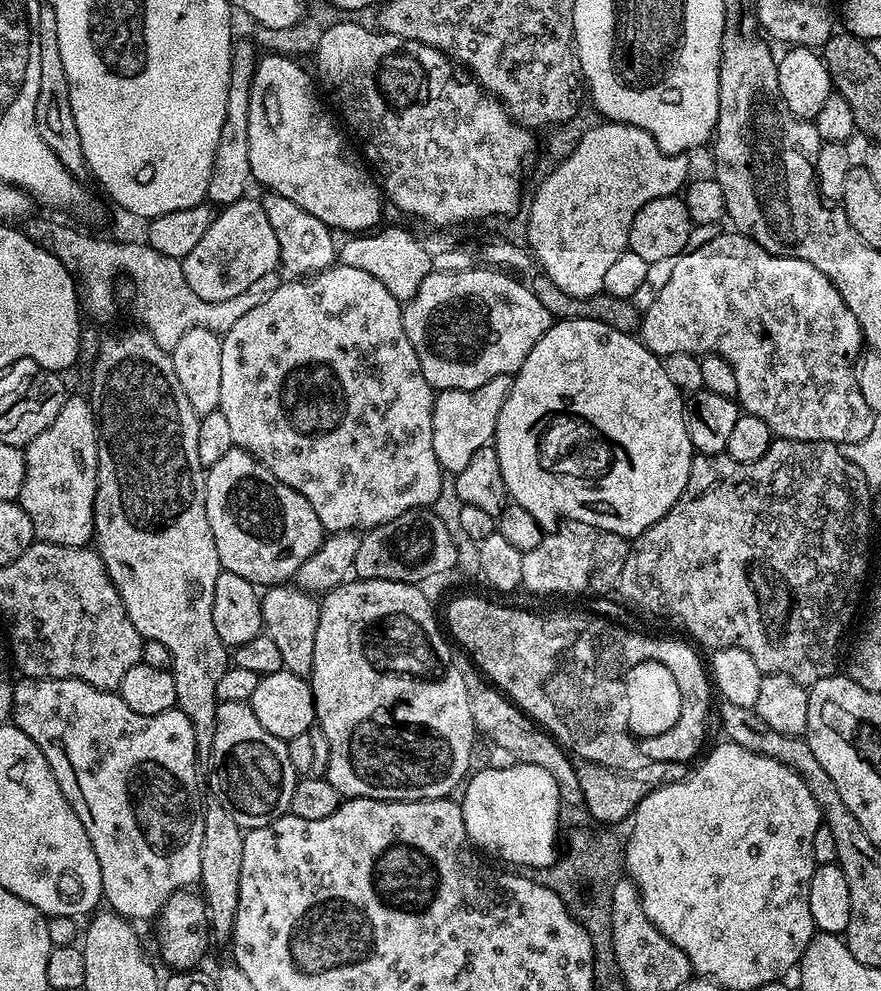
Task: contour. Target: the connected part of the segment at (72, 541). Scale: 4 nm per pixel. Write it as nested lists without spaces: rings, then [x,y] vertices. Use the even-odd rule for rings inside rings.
[[[76,394],[69,395],[68,400],[58,410],[58,418],[38,434],[24,448],[24,481],[20,487],[18,502],[34,526],[37,537],[45,544],[83,548],[91,545],[96,530],[96,489],[100,470],[100,438],[98,421],[91,403],[88,404]]]

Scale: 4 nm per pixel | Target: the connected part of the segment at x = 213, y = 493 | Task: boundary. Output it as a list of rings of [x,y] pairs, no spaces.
[[[233,446],[226,453],[225,457],[220,458],[212,468],[207,469],[204,493],[206,494],[206,518],[210,518],[210,530],[214,534],[214,546],[218,546],[218,558],[220,559],[221,569],[225,572],[238,574],[238,578],[246,578],[251,584],[271,586],[291,581],[295,577],[296,571],[320,549],[320,543],[324,541],[326,535],[324,527],[318,518],[318,514],[314,514],[310,502],[306,502],[306,498],[302,498],[302,494],[298,494],[298,490],[286,486],[286,482],[274,478],[274,474],[270,474],[270,470],[262,461],[256,460],[242,448]]]

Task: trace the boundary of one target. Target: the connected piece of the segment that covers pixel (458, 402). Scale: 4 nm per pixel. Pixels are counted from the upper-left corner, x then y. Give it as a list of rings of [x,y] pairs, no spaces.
[[[499,376],[490,378],[490,382],[474,390],[446,388],[435,393],[436,401],[432,411],[434,454],[445,473],[455,474],[462,471],[470,462],[470,458],[478,454],[478,450],[493,443],[498,416],[502,414],[502,406],[510,394],[512,381],[512,376]]]

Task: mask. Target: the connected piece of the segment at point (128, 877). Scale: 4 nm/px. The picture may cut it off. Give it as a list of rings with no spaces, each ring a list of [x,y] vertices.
[[[31,678],[17,679],[12,686],[12,714],[11,723],[22,730],[42,750],[46,762],[50,762],[50,770],[54,770],[54,778],[58,778],[58,786],[62,786],[62,794],[70,802],[70,806],[78,814],[82,826],[86,826],[86,834],[94,846],[94,854],[98,858],[98,866],[102,870],[102,896],[107,907],[117,916],[127,918],[129,921],[151,921],[159,913],[161,906],[172,895],[200,880],[200,867],[202,866],[203,848],[203,818],[205,801],[200,800],[200,780],[196,777],[196,739],[194,726],[186,714],[175,707],[169,712],[147,716],[137,714],[122,702],[122,698],[115,691],[107,688],[95,688],[81,680],[33,680]]]

